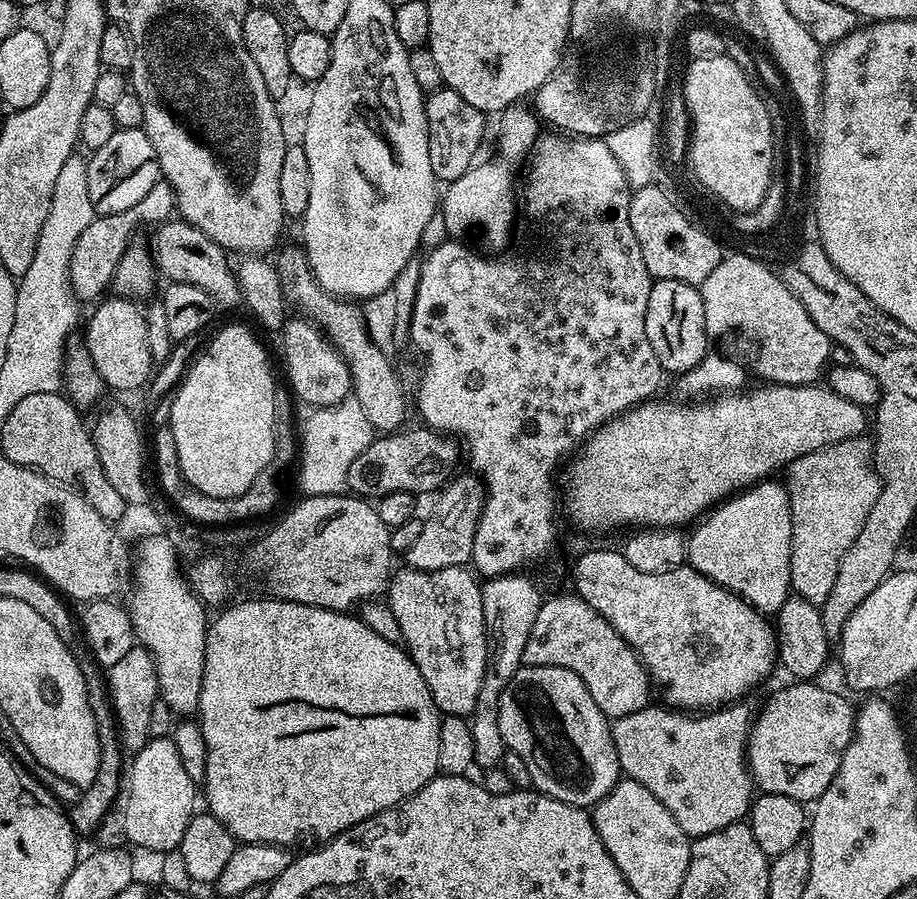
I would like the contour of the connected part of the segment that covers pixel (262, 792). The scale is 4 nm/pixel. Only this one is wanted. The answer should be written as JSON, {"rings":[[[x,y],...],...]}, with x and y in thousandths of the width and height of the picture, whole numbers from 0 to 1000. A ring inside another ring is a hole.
{"rings":[[[304,665],[291,666],[266,667],[254,676],[245,675],[245,681],[227,695],[216,793],[220,821],[225,821],[225,865],[220,873],[220,890],[227,893],[229,907],[238,910],[238,914],[242,914],[258,935],[302,939],[315,945],[339,945],[357,939],[390,914],[437,894],[478,862],[478,812],[482,793],[444,724],[435,715],[426,716],[410,705],[391,684],[361,681]]]}

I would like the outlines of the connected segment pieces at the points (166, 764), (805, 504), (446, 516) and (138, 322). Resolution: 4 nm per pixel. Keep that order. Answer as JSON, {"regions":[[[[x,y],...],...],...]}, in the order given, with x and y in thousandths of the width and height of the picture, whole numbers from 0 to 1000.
{"regions":[[[[172,819],[162,822],[155,834],[150,834],[143,842],[144,851],[138,851],[137,862],[130,878],[130,889],[137,899],[138,938],[149,939],[153,943],[162,943],[169,950],[178,950],[195,944],[198,937],[198,928],[203,928],[203,919],[209,913],[214,890],[216,894],[216,873],[203,861],[198,852],[198,843],[194,843],[194,830],[190,830],[186,821]]],[[[929,486],[866,511],[857,522],[863,565],[863,650],[865,660],[884,672],[896,673],[904,664],[918,620],[930,606],[957,556],[961,536],[950,506],[951,493],[945,486]]],[[[514,528],[499,531],[493,539],[490,537],[474,553],[475,562],[468,567],[467,574],[461,575],[460,594],[456,594],[451,607],[447,607],[444,612],[444,631],[468,636],[479,632],[499,632],[514,624],[517,612],[517,590],[521,590],[530,551],[530,544],[522,528]]],[[[113,331],[104,339],[100,353],[96,356],[96,366],[92,369],[89,382],[96,388],[98,398],[119,433],[128,432],[131,436],[144,436],[147,432],[155,433],[167,419],[168,406],[164,394],[164,380],[159,380],[159,358],[157,347],[152,343],[152,337],[140,331]]]]}

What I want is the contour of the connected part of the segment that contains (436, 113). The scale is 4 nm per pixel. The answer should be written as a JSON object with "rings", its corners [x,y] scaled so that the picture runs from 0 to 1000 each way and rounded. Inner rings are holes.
{"rings":[[[487,96],[480,97],[463,110],[462,126],[469,158],[469,189],[473,189],[480,202],[504,198],[504,194],[508,194],[520,181],[519,168],[528,156],[529,126],[517,122],[517,118],[513,118],[504,105]]]}

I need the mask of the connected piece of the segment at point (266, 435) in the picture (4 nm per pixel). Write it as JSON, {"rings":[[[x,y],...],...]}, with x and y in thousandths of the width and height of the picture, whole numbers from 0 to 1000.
{"rings":[[[262,360],[242,366],[225,387],[226,383],[208,402],[191,433],[181,467],[188,473],[203,537],[229,554],[255,554],[268,549],[277,532],[298,515],[303,479],[301,423],[287,385]]]}

